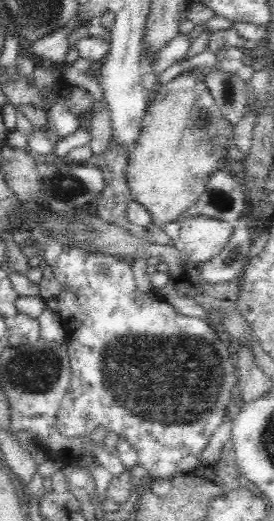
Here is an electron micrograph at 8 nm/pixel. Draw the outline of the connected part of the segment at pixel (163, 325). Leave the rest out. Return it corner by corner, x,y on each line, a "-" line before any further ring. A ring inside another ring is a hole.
75,244
69,246
64,245
55,266
52,266
53,274
57,282
63,286
63,291
54,296
58,306
58,313
63,323
63,328
66,332
65,347
70,360
71,382
67,394
63,396
59,411
56,416
57,430
67,438
79,438
91,436
99,426
105,428
105,431
111,431
115,435
123,435
126,442
131,446
131,449
137,453
138,466
141,466
149,475
149,480
165,478
170,480
173,478
179,462
185,456
200,456
211,436
215,434
217,428
222,424
223,418
227,416
227,407
233,396
233,387
238,384
238,374
234,356
229,353
227,345
219,339
219,336
213,329
211,324
198,317
175,314
175,309
168,301
159,302
153,294
143,294
135,284
132,266
127,262
127,259
121,261
113,256
99,253
87,253

